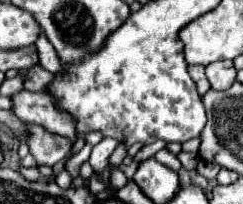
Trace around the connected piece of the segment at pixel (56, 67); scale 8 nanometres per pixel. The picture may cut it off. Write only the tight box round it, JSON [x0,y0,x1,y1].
[36,33,66,75]

